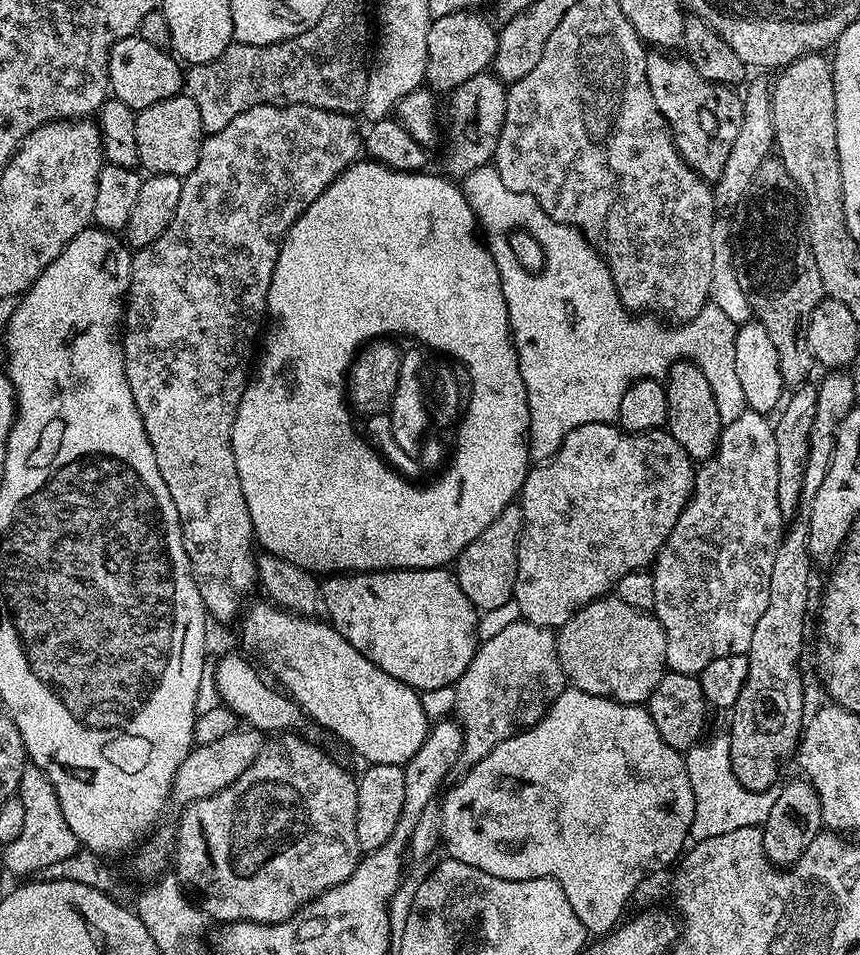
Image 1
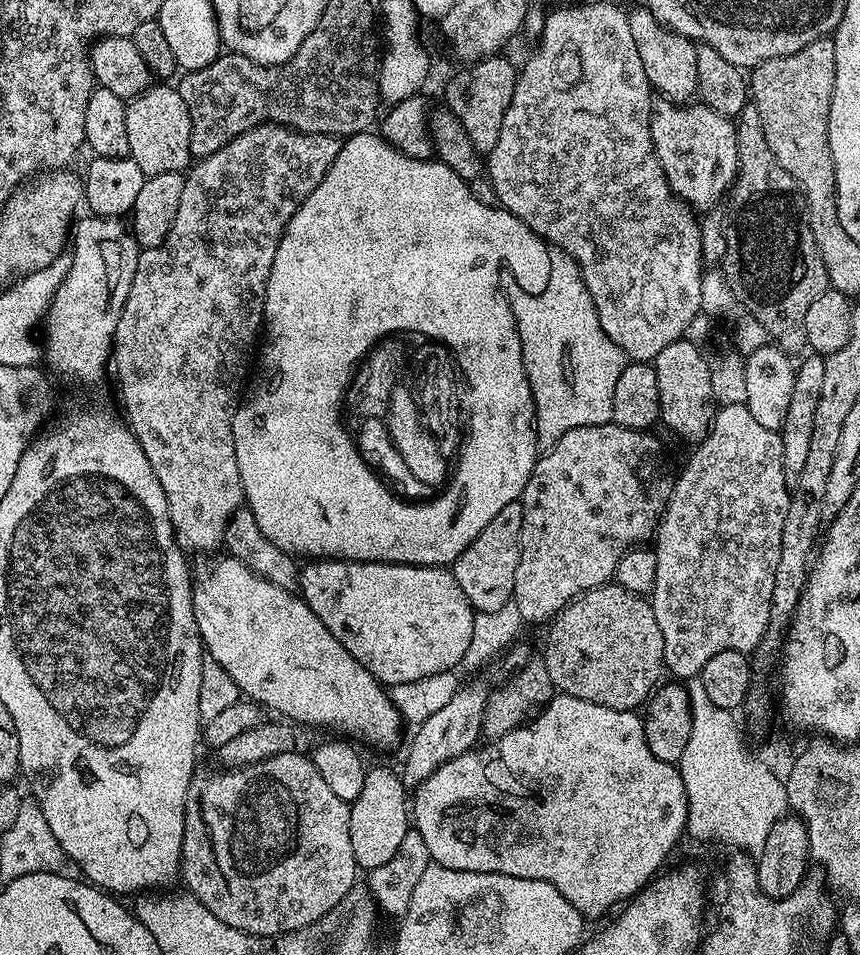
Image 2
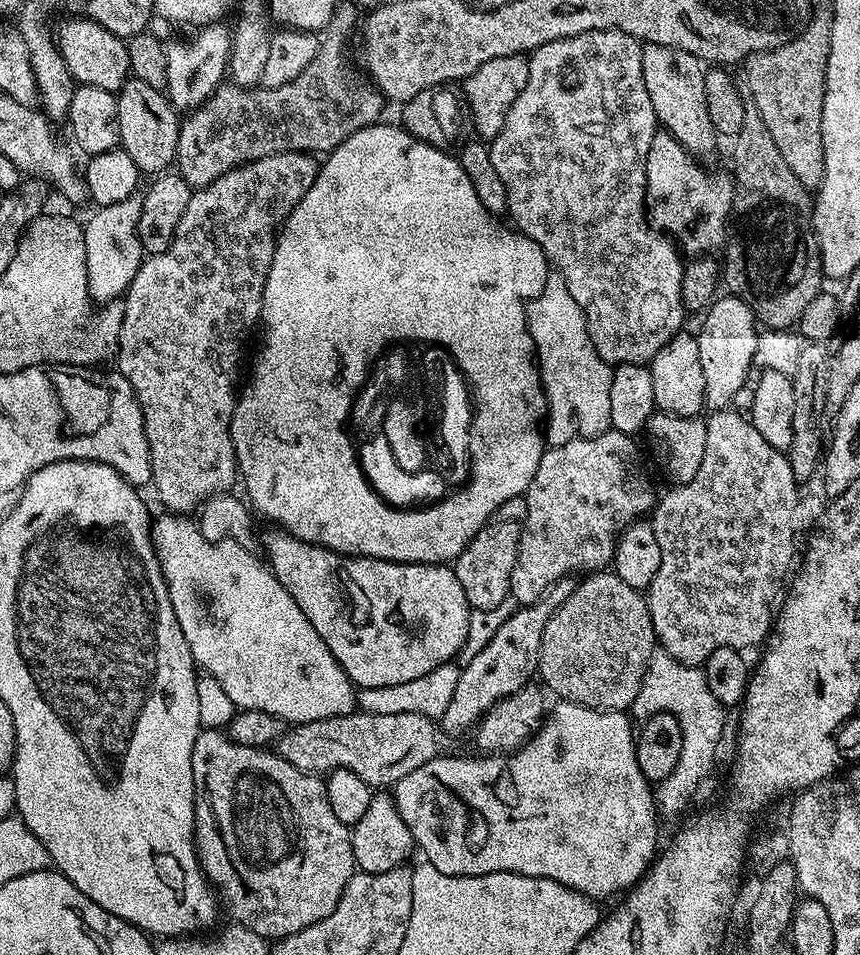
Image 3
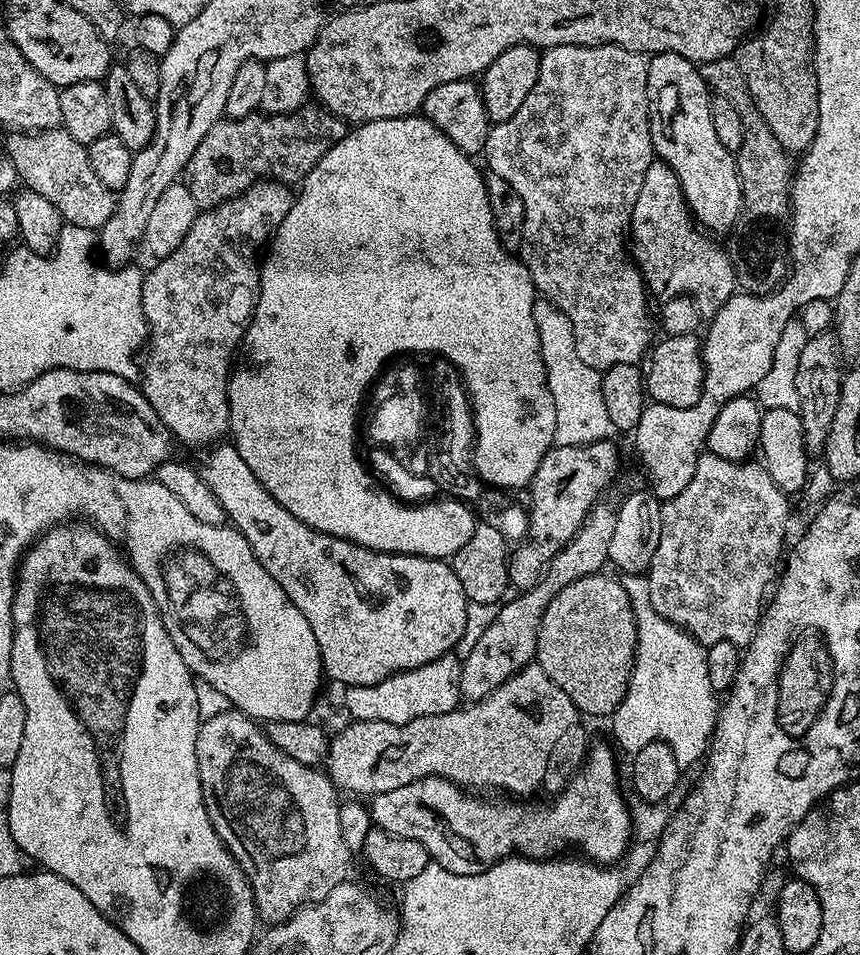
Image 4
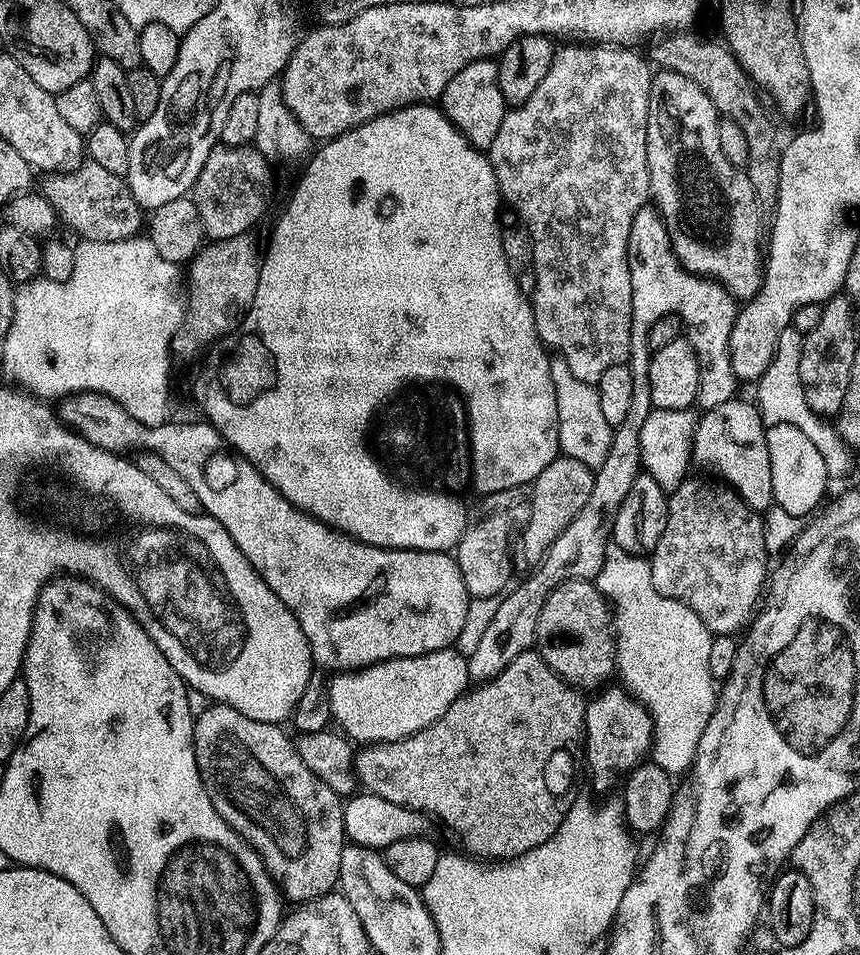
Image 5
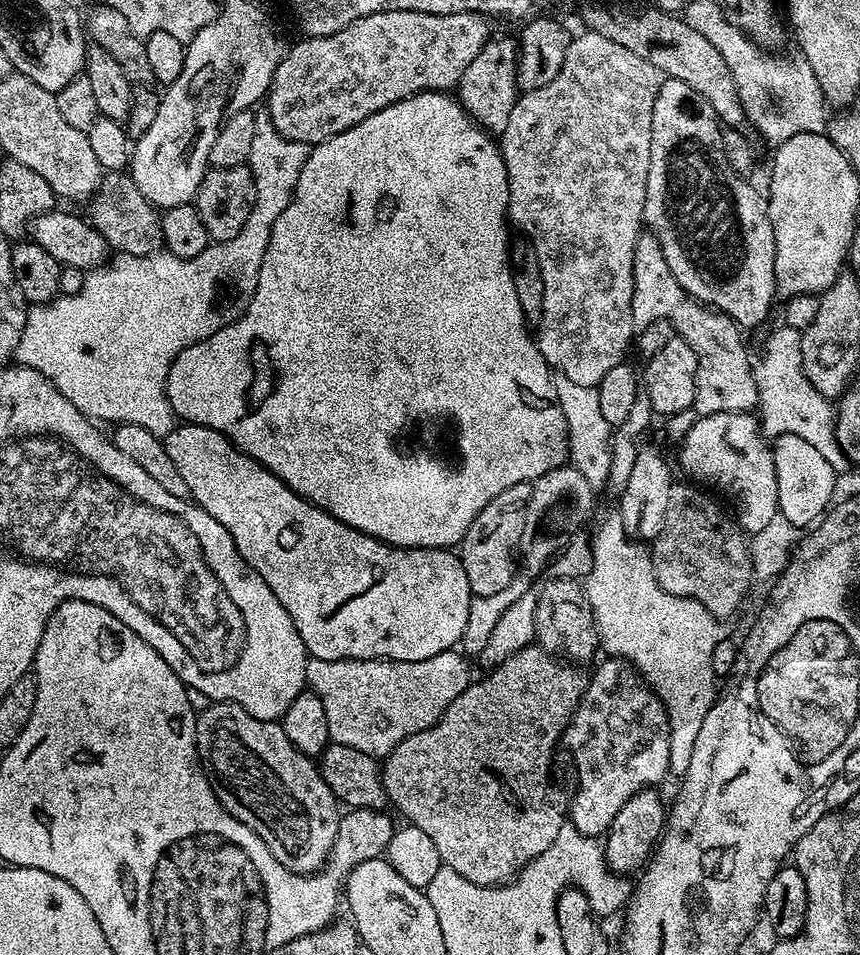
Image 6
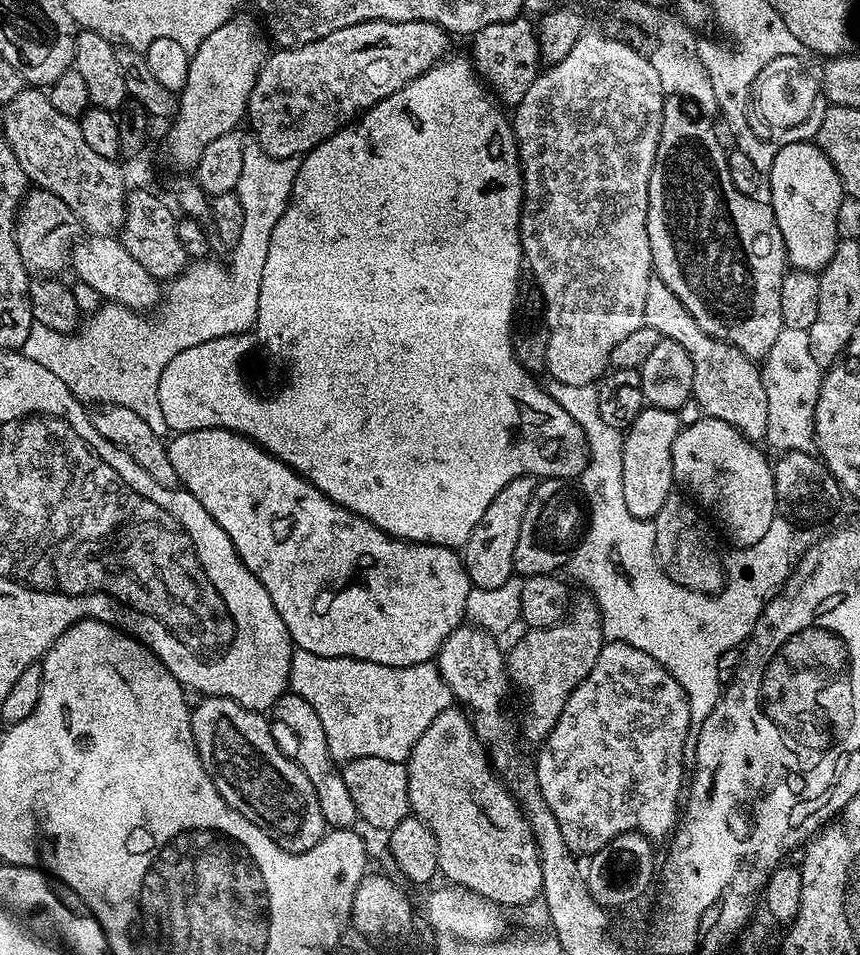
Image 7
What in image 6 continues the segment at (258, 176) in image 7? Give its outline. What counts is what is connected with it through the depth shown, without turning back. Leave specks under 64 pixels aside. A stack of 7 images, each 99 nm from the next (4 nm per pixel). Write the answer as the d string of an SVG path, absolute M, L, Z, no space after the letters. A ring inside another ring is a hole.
M261 119L254 130L254 143L250 146L246 165L254 178L256 201L250 218L246 218L246 226L242 226L238 235L223 242L209 243L202 254L189 260L171 256L166 250L150 256L113 255L85 275L88 277L77 292L69 296L61 294L47 304L29 307L26 326L16 347L15 363L38 370L38 374L50 380L65 398L74 402L74 406L93 421L112 420L121 424L134 424L161 438L170 435L178 426L178 418L173 414L168 395L164 392L172 359L183 348L205 340L220 329L222 317L216 309L216 291L224 276L232 275L233 282L244 294L256 289L262 258L270 242L270 230L274 222L278 222L278 214L290 206L298 186L298 174L302 174L302 166L306 166L309 151L309 145L287 140L272 125L271 120Z

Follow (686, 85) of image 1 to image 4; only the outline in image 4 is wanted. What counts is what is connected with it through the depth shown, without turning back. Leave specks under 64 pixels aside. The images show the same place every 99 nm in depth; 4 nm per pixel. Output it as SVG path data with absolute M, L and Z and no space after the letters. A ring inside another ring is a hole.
M653 159L646 178L642 178L630 225L630 256L638 265L649 293L660 296L661 301L690 296L700 307L701 317L712 317L737 291L738 285L733 257L729 253L727 256L711 239L715 240L694 223L674 170L663 160Z

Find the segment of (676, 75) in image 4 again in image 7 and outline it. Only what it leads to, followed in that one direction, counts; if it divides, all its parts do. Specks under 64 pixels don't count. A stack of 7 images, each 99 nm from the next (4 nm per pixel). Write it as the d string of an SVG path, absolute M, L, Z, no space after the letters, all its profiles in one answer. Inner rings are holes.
M671 94L664 97L664 109L662 110L662 134L658 142L658 154L654 158L654 170L650 170L650 186L648 187L648 217L646 218L646 234L650 238L650 254L652 255L652 267L655 275L670 290L674 290L674 298L690 310L690 314L714 338L726 342L731 348L742 350L754 362L763 361L765 356L770 354L770 348L774 345L780 331L783 330L782 322L782 278L789 267L788 252L784 248L782 230L778 230L778 222L774 218L774 210L771 203L763 204L754 202L754 198L746 198L738 186L730 178L728 169L728 152L720 145L720 140L716 137L716 132L712 129L709 117L700 108L695 100L688 96L673 96Z

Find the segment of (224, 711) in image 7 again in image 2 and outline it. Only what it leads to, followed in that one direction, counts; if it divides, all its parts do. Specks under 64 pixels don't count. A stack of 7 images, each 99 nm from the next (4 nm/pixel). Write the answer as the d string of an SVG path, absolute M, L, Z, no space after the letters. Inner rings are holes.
M287 752L278 754L269 760L257 764L249 764L246 768L219 770L220 772L197 771L193 775L184 807L184 837L182 838L182 858L180 871L182 880L188 883L187 891L196 897L214 918L222 918L226 926L234 926L234 930L242 930L247 936L257 938L275 938L287 932L297 932L318 922L328 912L336 911L338 902L346 898L351 888L357 887L358 869L354 850L350 847L350 804L338 798L329 784L323 780L322 774L314 766L314 762L303 752Z

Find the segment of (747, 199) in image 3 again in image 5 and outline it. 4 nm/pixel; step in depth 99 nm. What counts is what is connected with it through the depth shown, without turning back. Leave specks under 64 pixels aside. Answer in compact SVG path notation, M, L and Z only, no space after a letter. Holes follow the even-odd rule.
M670 34L657 39L657 44L652 48L652 56L650 55L651 63L660 64L656 66L670 72L686 74L686 78L698 82L698 87L704 91L706 98L714 102L717 113L742 126L742 134L746 134L746 143L750 150L747 167L753 168L753 173L765 172L766 175L775 177L780 170L782 148L779 143L776 145L776 128L772 125L767 110L760 105L760 100L756 97L758 92L752 79L742 70L727 44L715 44L712 40L699 40L696 36L688 35L692 34Z

